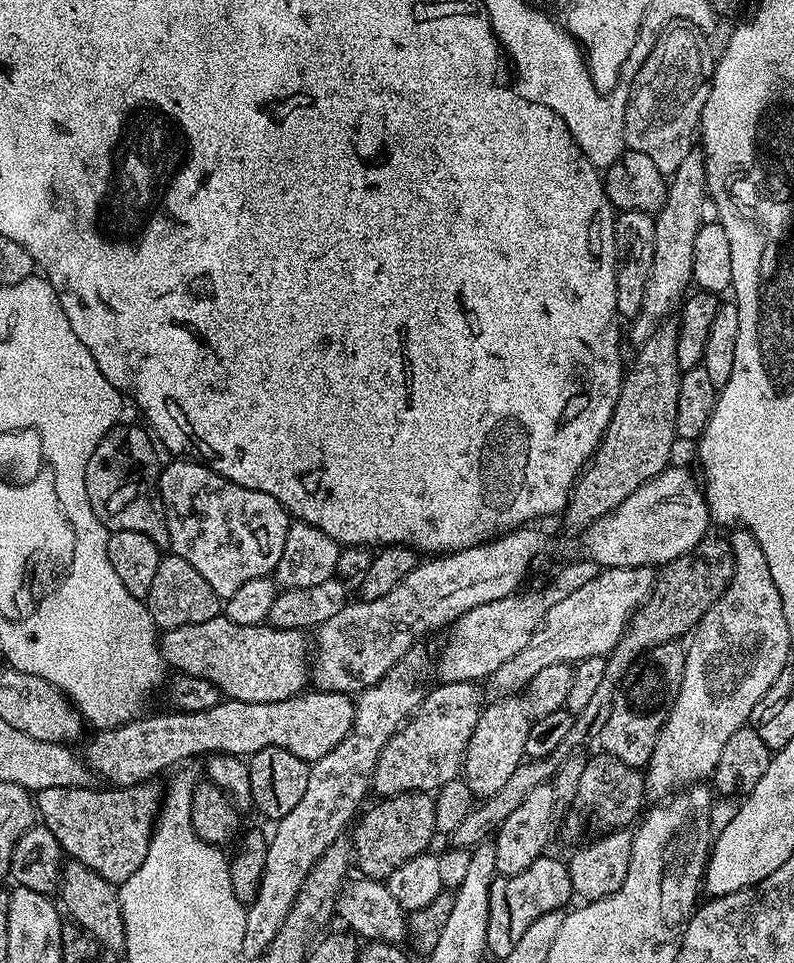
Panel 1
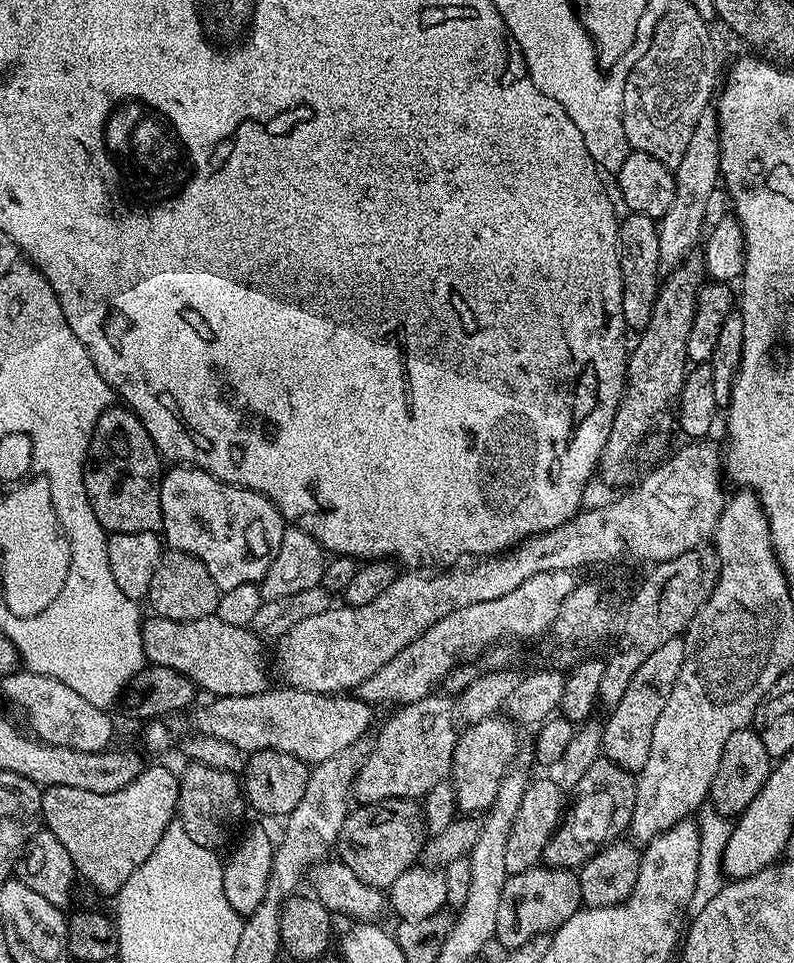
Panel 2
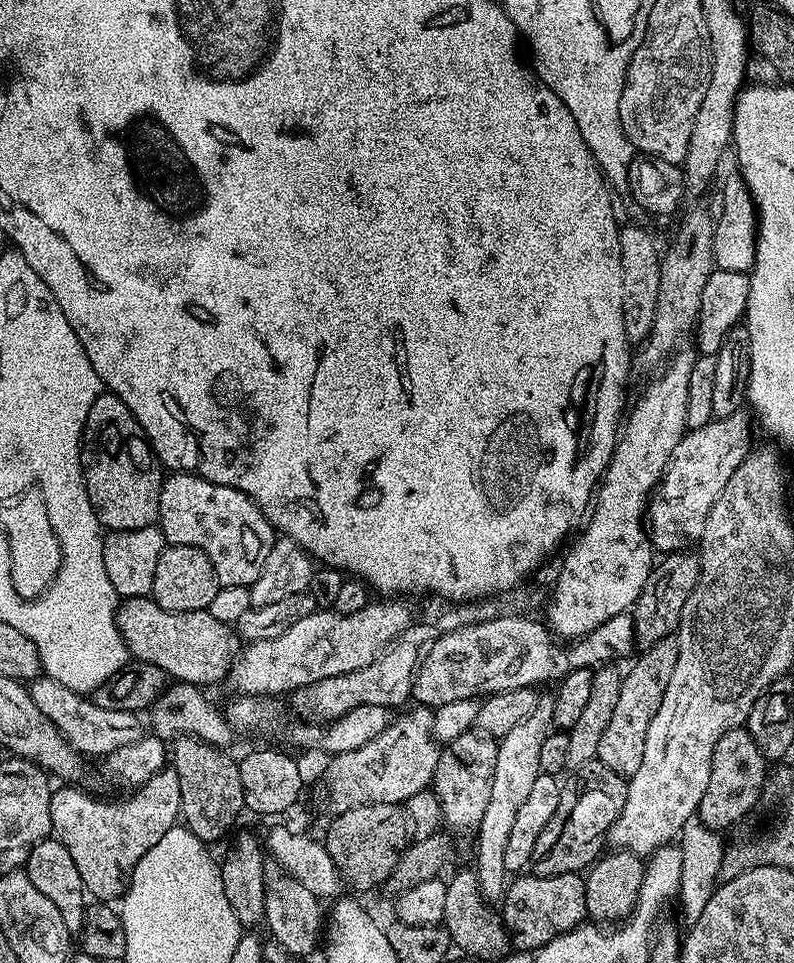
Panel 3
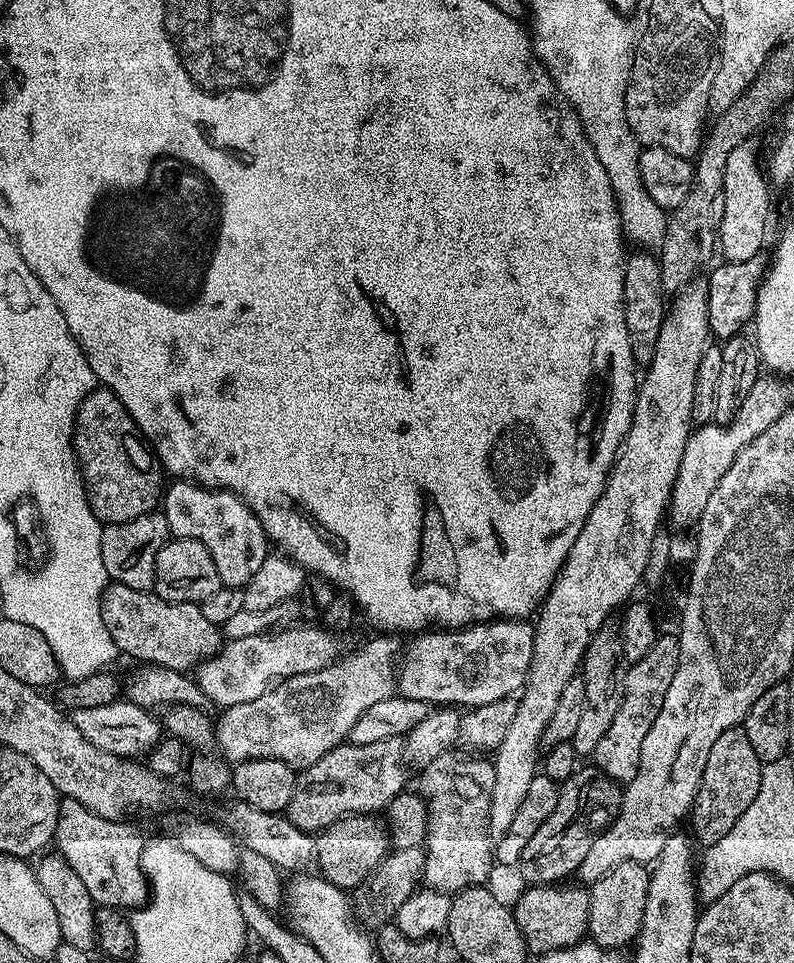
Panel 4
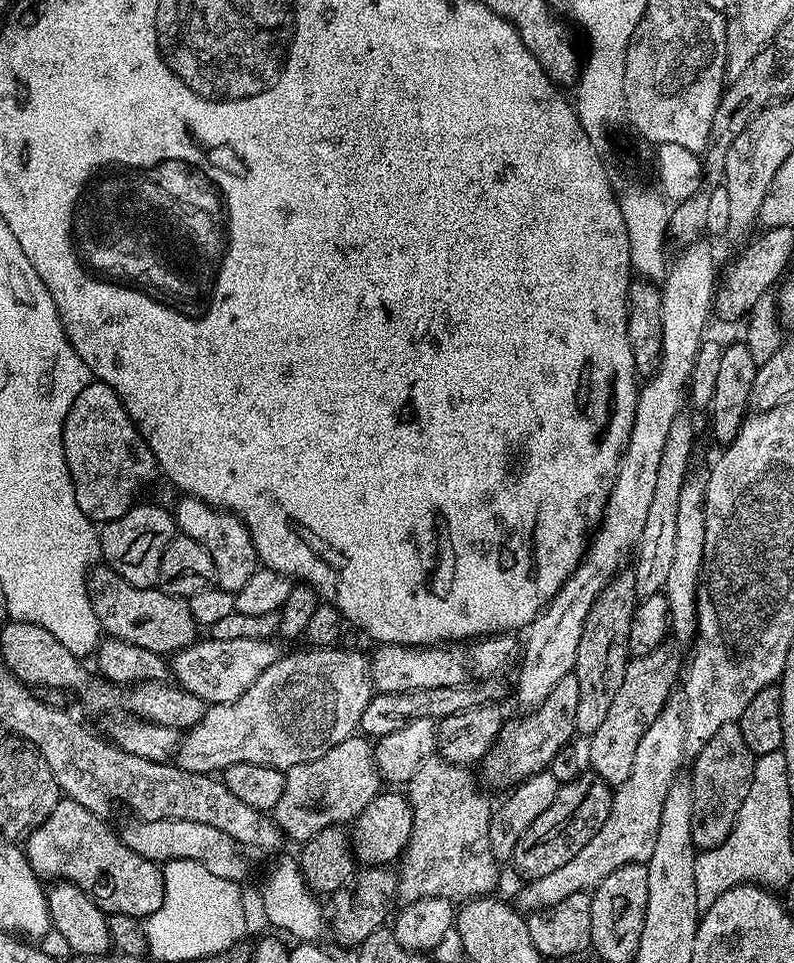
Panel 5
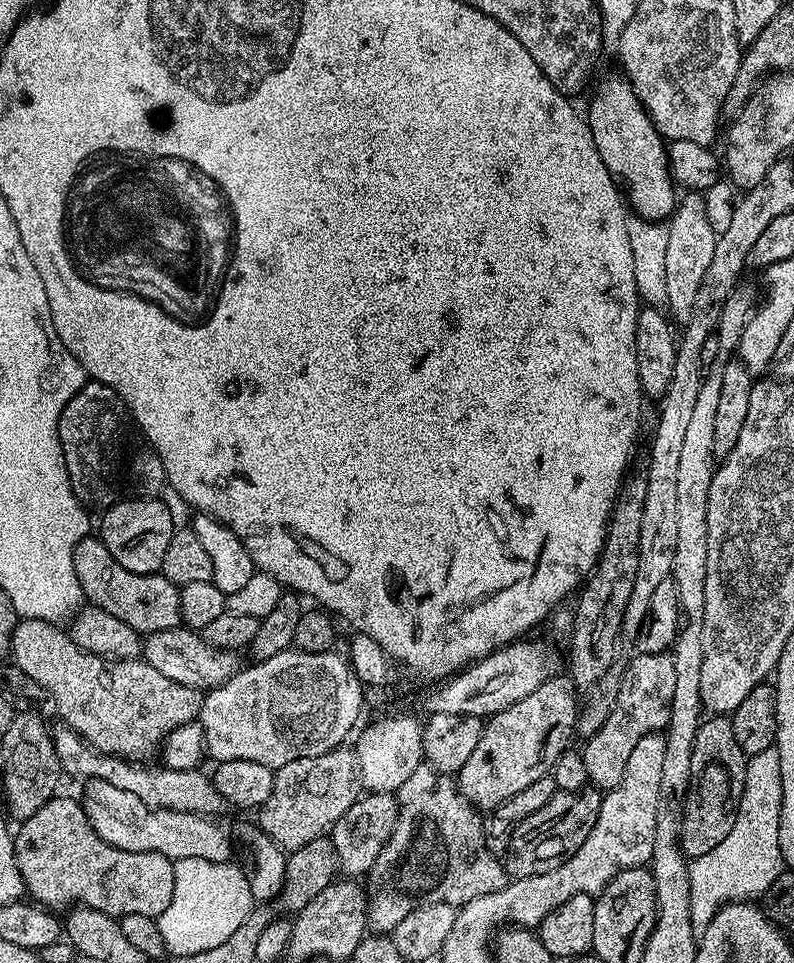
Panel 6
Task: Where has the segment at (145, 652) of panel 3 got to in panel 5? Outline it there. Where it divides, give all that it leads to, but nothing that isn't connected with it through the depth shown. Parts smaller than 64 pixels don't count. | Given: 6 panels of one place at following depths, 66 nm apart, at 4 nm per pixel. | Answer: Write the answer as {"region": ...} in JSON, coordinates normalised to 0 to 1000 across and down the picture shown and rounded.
{"region":[[[121,588],[111,600],[111,620],[127,653],[137,661],[203,679],[220,679],[248,668],[249,649],[237,623],[215,619],[200,609],[171,611],[141,590]]]}

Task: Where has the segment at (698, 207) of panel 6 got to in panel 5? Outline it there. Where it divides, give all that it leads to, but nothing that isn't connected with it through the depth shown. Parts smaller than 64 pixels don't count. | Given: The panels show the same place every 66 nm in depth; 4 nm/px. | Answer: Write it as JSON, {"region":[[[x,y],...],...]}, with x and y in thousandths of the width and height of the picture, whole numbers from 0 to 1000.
{"region":[[[883,251],[858,256],[856,267],[845,271],[841,286],[834,292],[834,363],[831,364],[831,378],[826,381],[820,393],[810,396],[801,413],[801,429],[798,430],[798,442],[793,447],[791,461],[786,465],[786,471],[781,475],[781,487],[776,493],[776,499],[771,506],[771,512],[766,518],[766,524],[761,526],[761,534],[754,541],[753,547],[744,553],[741,567],[736,570],[736,577],[730,587],[718,596],[715,603],[705,610],[703,617],[694,625],[673,641],[662,653],[665,661],[657,665],[657,688],[654,691],[655,704],[650,708],[650,727],[660,734],[660,737],[674,737],[708,708],[708,704],[722,701],[725,697],[725,684],[728,683],[728,667],[730,655],[736,652],[738,642],[748,629],[748,625],[762,611],[771,605],[777,594],[782,593],[785,582],[795,583],[798,574],[806,568],[809,550],[814,547],[814,534],[819,530],[819,521],[824,517],[824,504],[829,497],[829,483],[834,481],[834,467],[839,464],[839,455],[844,452],[844,441],[849,434],[859,431],[860,420],[864,420],[866,394],[874,384],[874,372],[879,372],[882,358],[889,352],[887,340],[892,336],[892,327],[899,324],[899,308],[904,298],[904,282],[902,287],[902,270],[897,262]]]}

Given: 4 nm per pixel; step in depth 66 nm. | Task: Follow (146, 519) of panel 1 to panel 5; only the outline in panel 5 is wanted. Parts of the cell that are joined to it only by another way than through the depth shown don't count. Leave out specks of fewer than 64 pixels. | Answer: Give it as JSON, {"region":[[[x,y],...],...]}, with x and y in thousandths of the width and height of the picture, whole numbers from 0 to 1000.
{"region":[[[112,397],[108,405],[103,405],[103,409],[98,409],[98,413],[93,413],[93,422],[88,422],[88,426],[81,435],[81,450],[78,451],[78,459],[81,460],[81,475],[86,481],[86,490],[91,493],[91,504],[93,505],[93,513],[98,525],[103,530],[103,534],[108,534],[112,540],[120,542],[122,545],[130,546],[137,544],[141,540],[154,538],[154,534],[159,534],[166,529],[168,523],[173,522],[176,510],[185,505],[191,498],[191,493],[198,493],[199,487],[196,485],[196,477],[191,468],[186,466],[186,460],[179,456],[176,449],[171,445],[171,440],[161,433],[161,428],[154,422],[154,417],[149,413],[149,409],[130,397]]]}

